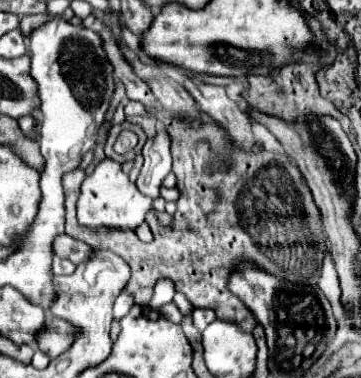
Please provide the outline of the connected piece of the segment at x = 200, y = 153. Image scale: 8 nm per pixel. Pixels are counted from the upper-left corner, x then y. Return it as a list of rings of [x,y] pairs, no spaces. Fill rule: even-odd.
[[[103,27],[101,35],[107,47],[107,57],[115,67],[115,75],[123,81],[127,89],[127,97],[147,105],[147,111],[155,115],[171,135],[173,173],[177,177],[181,197],[169,225],[159,225],[151,221],[151,213],[147,215],[153,231],[153,241],[141,243],[131,229],[91,229],[77,223],[75,189],[79,189],[85,173],[81,169],[75,169],[63,175],[67,211],[65,233],[75,239],[87,241],[93,249],[107,249],[119,255],[131,269],[131,279],[127,281],[125,289],[137,299],[135,303],[139,305],[149,301],[155,281],[167,277],[175,281],[177,291],[185,289],[193,307],[209,307],[219,313],[219,301],[237,301],[233,299],[235,295],[229,291],[227,281],[235,267],[243,261],[255,263],[259,269],[271,275],[277,275],[277,271],[289,267],[289,261],[319,261],[319,265],[323,265],[325,257],[329,255],[327,237],[319,225],[319,209],[313,203],[311,191],[299,167],[287,155],[273,153],[263,147],[255,147],[253,151],[243,151],[235,147],[233,153],[227,151],[227,143],[223,139],[223,129],[219,127],[219,123],[201,121],[195,127],[187,119],[163,115],[153,103],[153,93],[149,85],[133,73],[111,31]],[[221,161],[229,161],[231,169],[221,171]]]

